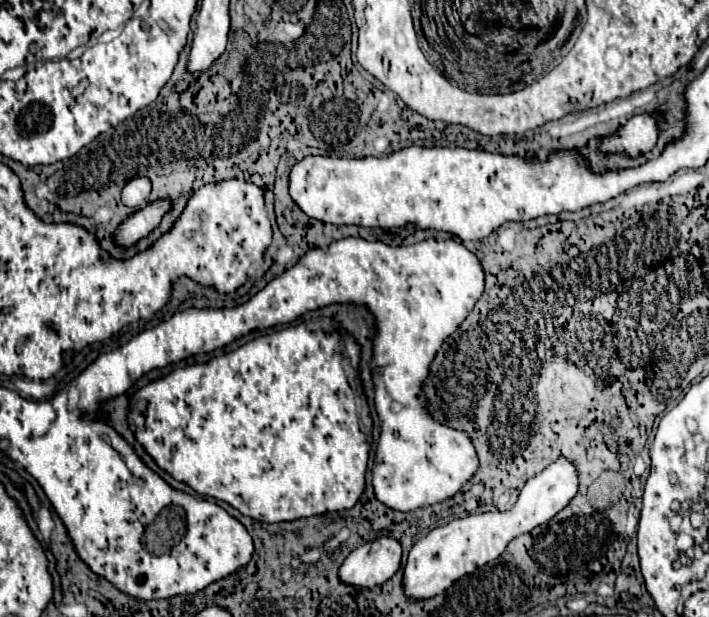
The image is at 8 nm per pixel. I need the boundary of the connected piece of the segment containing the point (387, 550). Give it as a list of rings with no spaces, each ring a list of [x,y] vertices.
[[[377,538],[355,548],[339,568],[347,586],[373,588],[387,582],[401,564],[401,544],[393,538]]]

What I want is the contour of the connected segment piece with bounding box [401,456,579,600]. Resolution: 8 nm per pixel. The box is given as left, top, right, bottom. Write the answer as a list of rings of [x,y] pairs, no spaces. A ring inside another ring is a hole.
[[[559,456],[557,462],[549,464],[543,472],[525,482],[519,500],[511,510],[465,516],[431,530],[425,538],[415,542],[409,552],[401,582],[405,598],[429,600],[445,592],[461,576],[471,574],[473,570],[499,558],[513,538],[531,532],[533,528],[549,522],[557,512],[561,512],[575,498],[577,488],[579,488],[579,474],[575,464],[565,456]]]

